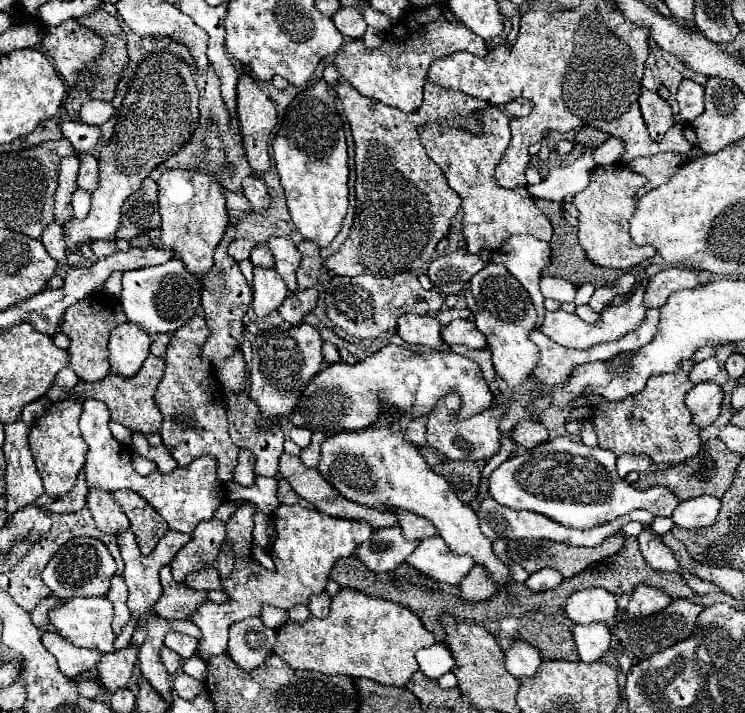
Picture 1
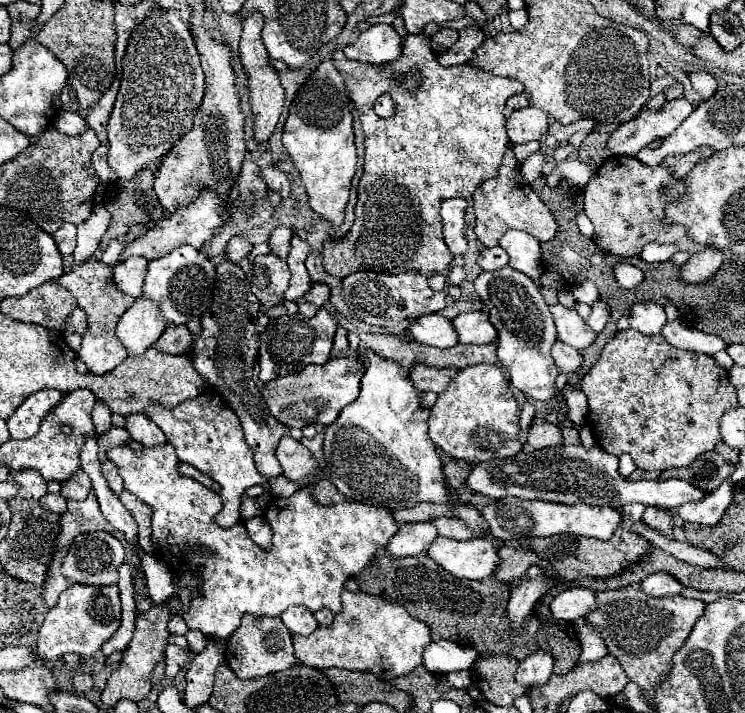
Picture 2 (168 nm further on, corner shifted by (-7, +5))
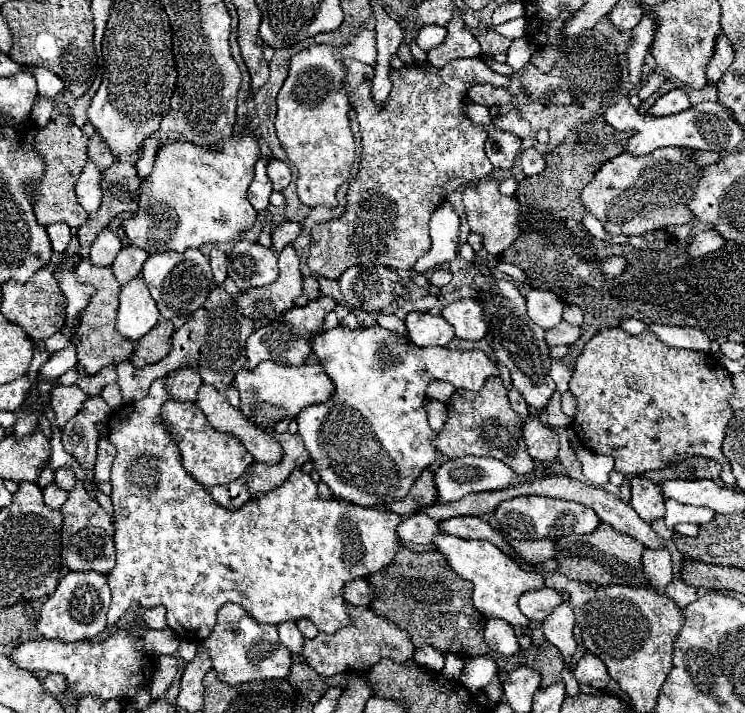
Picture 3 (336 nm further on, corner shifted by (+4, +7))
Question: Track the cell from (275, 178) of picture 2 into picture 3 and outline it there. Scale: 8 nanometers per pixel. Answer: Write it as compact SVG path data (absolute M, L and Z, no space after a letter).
M271 160L269 166L267 166L267 174L273 182L273 190L285 190L291 182L291 170L281 160Z

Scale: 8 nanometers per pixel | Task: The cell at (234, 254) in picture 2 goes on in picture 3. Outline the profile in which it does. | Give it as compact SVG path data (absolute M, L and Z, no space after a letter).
M211 250L209 260L211 260L211 268L213 268L213 280L217 286L221 286L227 278L227 256L219 250Z

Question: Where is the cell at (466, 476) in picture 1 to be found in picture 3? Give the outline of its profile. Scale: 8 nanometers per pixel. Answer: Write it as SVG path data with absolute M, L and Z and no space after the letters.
M425 470L421 472L421 476L415 480L413 488L409 490L409 494L397 502L389 502L385 504L385 508L389 512L395 512L401 518L409 518L411 514L423 510L429 504L435 504L435 486L433 486L433 472Z

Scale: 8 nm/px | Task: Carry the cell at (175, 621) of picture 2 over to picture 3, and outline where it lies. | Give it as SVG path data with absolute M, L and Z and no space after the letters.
M157 606L157 608L139 608L139 618L145 622L147 628L155 628L161 630L165 628L165 608Z

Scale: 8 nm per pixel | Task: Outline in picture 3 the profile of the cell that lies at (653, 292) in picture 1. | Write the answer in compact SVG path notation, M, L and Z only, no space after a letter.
M711 228L711 230L699 232L699 234L693 238L693 242L689 244L689 250L687 250L687 252L689 252L691 256L705 256L705 254L709 254L709 252L719 250L723 244L725 244L725 238Z

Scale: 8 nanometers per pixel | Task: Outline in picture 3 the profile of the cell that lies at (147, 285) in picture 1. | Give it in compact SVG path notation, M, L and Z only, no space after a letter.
M189 248L183 254L175 250L151 254L145 264L143 264L143 274L145 284L157 302L159 312L163 318L177 318L177 316L191 316L197 308L203 306L203 302L209 296L213 278L211 278L211 266L209 258L203 256L197 248Z

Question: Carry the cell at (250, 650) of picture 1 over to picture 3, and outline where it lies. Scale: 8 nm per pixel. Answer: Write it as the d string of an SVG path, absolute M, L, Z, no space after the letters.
M225 604L217 612L217 624L201 646L207 650L217 678L229 686L255 680L281 680L289 674L291 652L287 652L287 648L279 642L277 628L253 620L239 604Z

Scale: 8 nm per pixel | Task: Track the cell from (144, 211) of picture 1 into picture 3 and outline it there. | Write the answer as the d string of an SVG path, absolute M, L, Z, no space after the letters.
M115 162L103 172L101 190L103 190L103 202L101 208L95 214L89 214L89 220L85 226L77 228L75 236L79 238L79 254L87 256L89 246L97 238L97 234L121 212L137 212L139 202L139 176L135 172L133 164L127 162Z

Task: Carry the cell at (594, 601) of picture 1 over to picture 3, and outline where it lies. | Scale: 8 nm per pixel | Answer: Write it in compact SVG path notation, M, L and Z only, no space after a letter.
M539 588L539 590L529 590L529 592L521 594L517 600L517 606L529 620L543 622L561 602L563 600L557 590Z

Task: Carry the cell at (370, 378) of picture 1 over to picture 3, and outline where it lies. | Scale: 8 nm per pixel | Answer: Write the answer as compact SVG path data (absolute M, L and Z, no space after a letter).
M271 360L261 362L255 370L239 370L233 378L239 390L243 416L261 430L271 430L279 420L293 420L303 408L321 404L333 394L333 384L319 364L313 366L283 366Z

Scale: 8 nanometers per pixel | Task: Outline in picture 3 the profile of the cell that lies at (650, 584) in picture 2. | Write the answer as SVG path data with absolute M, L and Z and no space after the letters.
M645 548L643 568L645 568L645 574L647 574L651 586L655 586L655 588L665 588L673 578L671 554L667 548L657 548L657 550Z

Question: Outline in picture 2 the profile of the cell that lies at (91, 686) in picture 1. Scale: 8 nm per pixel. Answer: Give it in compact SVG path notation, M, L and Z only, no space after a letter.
M76 674L74 678L72 678L72 682L74 682L74 690L78 692L78 694L86 694L86 692L90 692L92 690L92 686L94 686L94 682L92 682L92 676L90 674Z

